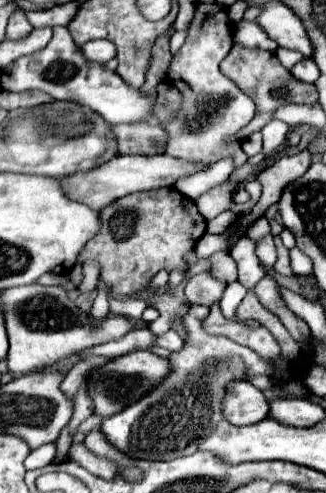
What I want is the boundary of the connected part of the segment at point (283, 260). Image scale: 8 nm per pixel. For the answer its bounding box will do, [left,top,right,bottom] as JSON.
[275,236,291,276]

